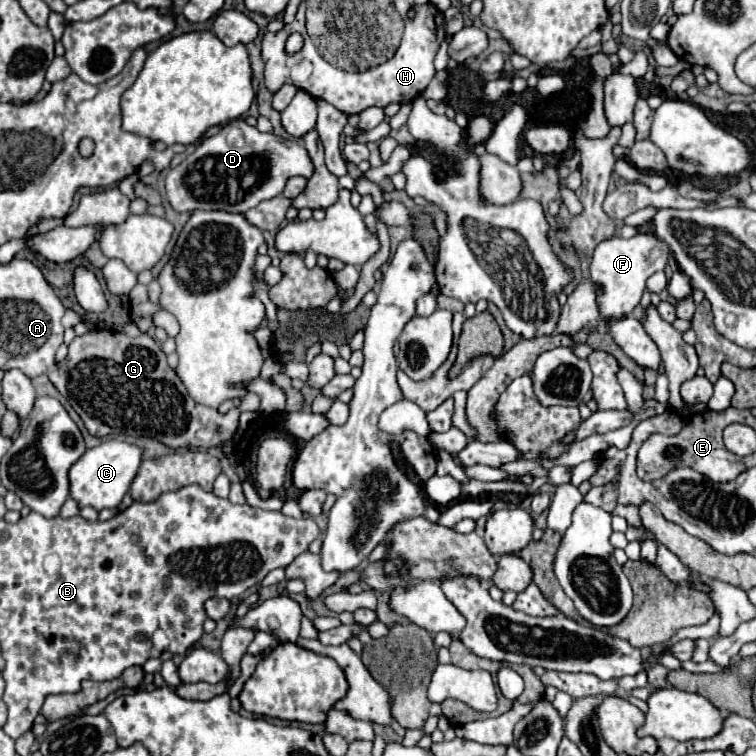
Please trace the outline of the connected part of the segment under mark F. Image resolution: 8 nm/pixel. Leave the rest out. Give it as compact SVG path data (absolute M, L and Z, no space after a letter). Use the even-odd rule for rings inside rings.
M639 233L631 239L623 239L619 235L601 241L593 255L591 255L591 265L589 265L589 277L597 285L597 309L601 321L615 321L621 319L625 313L631 313L645 289L645 281L657 273L663 271L667 265L667 259L671 255L671 249L665 241L657 239L655 235Z

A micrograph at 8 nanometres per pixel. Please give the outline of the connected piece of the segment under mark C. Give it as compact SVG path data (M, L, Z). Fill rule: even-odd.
M105 441L93 449L87 449L77 463L71 465L71 499L79 507L93 507L95 511L113 509L129 491L129 483L135 477L141 463L141 449L123 441Z

